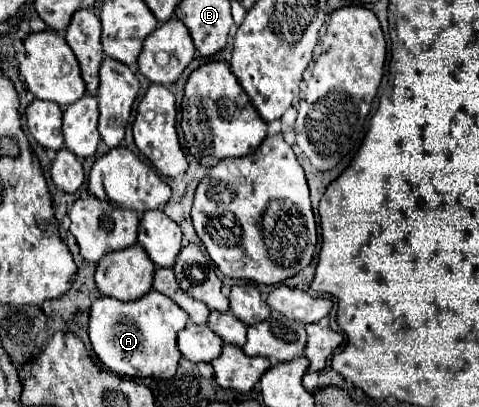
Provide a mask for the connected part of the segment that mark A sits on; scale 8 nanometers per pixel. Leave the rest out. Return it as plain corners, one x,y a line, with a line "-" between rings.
150,289
142,299
118,301
98,297
90,307
88,335
100,363
122,377
172,379
182,357
176,347
176,335
186,327
188,315
166,295

